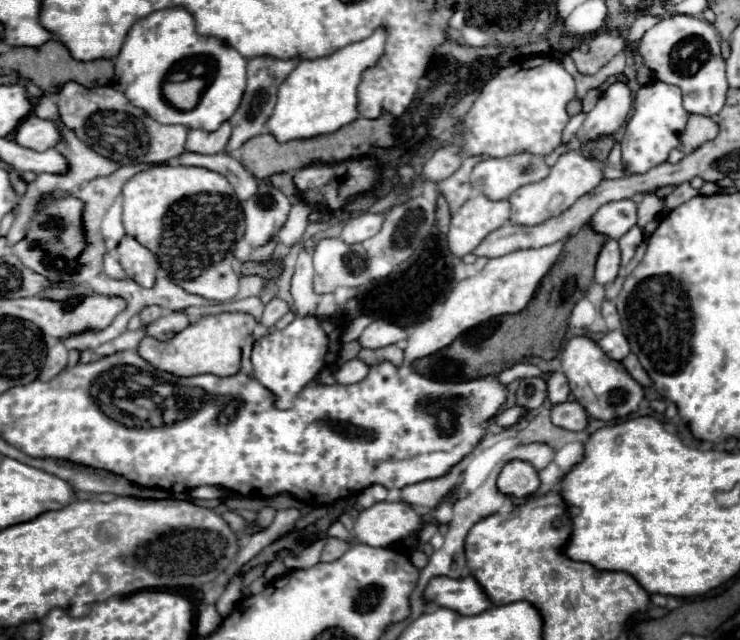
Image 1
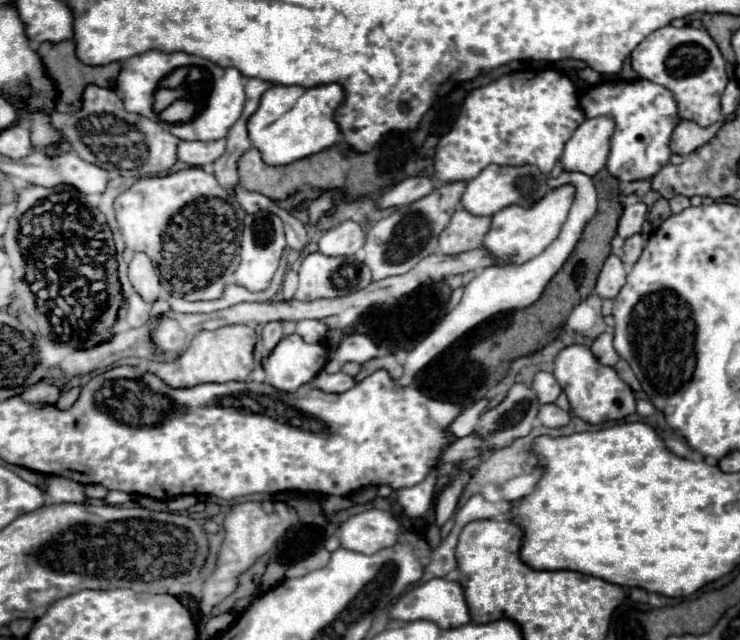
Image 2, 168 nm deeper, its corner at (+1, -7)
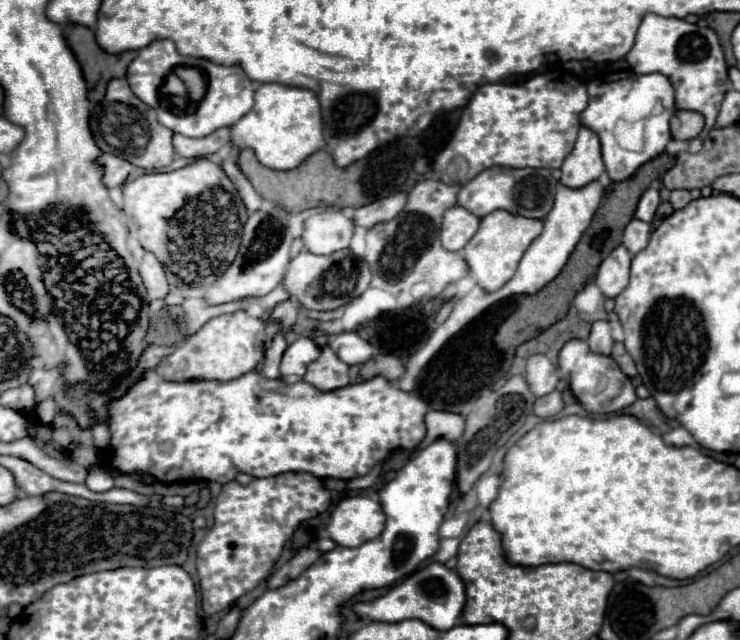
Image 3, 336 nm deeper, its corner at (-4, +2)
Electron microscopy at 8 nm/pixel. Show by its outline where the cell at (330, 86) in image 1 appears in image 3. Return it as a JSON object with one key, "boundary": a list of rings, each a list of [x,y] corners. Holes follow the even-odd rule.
{"boundary":[[[261,84],[255,92],[255,106],[231,128],[231,138],[239,148],[253,148],[261,164],[277,170],[291,170],[313,152],[325,148],[319,98],[307,88]]]}

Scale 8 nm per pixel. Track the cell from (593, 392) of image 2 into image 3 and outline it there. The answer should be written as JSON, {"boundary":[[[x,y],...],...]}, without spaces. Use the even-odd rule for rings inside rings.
{"boundary":[[[573,338],[565,342],[565,346],[559,352],[559,372],[569,382],[571,392],[575,394],[579,404],[591,414],[613,414],[631,406],[637,400],[635,386],[621,372],[621,368],[617,368],[617,362],[611,356],[591,352],[585,340]]]}

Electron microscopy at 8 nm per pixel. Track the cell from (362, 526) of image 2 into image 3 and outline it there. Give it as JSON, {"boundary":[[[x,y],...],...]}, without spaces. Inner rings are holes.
{"boundary":[[[349,496],[335,506],[327,532],[339,546],[355,548],[381,536],[385,520],[387,516],[377,500],[369,496]]]}

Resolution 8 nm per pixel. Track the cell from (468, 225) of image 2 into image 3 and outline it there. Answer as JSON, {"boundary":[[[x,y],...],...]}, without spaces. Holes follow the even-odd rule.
{"boundary":[[[453,206],[443,218],[443,228],[441,228],[443,248],[451,250],[451,252],[465,248],[465,244],[477,232],[479,222],[481,222],[481,218],[477,218],[469,210],[465,210],[461,206]]]}

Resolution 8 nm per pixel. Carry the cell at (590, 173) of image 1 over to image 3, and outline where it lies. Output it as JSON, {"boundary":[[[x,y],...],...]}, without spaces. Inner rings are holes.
{"boundary":[[[497,210],[481,218],[481,226],[477,234],[469,240],[469,244],[463,250],[469,264],[469,276],[485,290],[501,288],[513,276],[521,256],[541,232],[543,232],[541,218],[527,218],[519,214],[509,214],[505,210]]]}

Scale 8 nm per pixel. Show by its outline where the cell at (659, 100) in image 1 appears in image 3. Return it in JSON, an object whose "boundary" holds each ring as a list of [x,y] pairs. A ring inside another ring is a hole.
{"boundary":[[[611,72],[587,84],[589,106],[581,112],[581,124],[595,130],[601,138],[605,170],[611,180],[627,180],[639,166],[659,156],[671,140],[669,120],[675,112],[673,86],[661,74]],[[661,100],[661,116],[647,120],[649,108]],[[631,130],[631,132],[629,132]]]}

